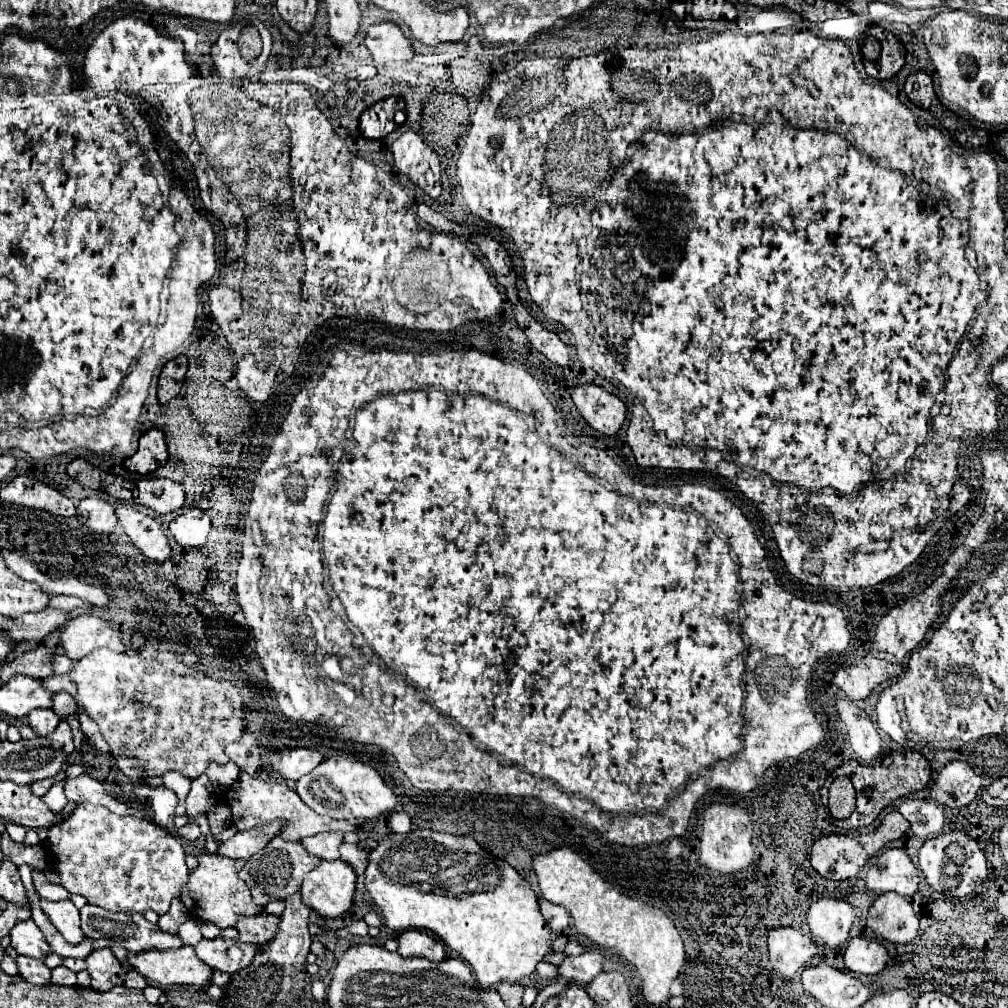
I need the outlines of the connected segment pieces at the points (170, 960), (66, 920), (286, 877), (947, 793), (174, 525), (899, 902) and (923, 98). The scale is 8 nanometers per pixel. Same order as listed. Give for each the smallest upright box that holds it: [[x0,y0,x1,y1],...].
[[129,946,213,986],[41,900,85,944],[241,838,321,906],[929,760,981,808],[169,508,209,548],[867,892,919,944],[905,72,939,110]]

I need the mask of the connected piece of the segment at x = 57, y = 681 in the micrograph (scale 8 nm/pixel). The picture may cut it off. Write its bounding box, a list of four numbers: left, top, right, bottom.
[43,676,77,702]

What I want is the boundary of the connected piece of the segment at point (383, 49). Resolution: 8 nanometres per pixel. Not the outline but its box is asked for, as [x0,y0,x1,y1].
[365,22,413,64]

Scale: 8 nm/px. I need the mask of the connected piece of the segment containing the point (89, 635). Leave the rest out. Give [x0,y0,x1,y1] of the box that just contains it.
[61,614,125,660]

